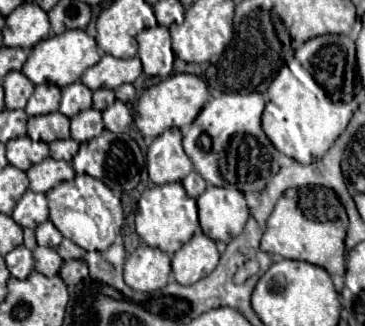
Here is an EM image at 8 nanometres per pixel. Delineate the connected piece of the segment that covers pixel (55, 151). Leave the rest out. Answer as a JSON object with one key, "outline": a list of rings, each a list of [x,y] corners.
{"outline":[[[58,139],[50,143],[50,157],[52,159],[62,159],[62,161],[72,161],[74,155],[78,153],[78,143],[74,139]]]}

